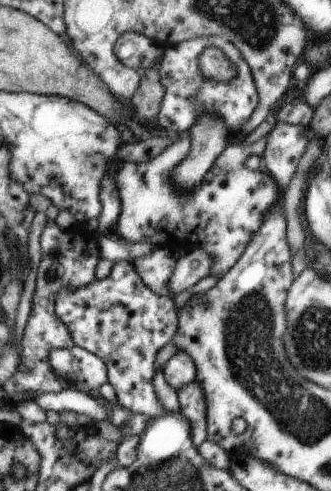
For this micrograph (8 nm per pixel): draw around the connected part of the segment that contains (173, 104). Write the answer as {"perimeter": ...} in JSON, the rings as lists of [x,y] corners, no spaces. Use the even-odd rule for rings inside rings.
{"perimeter":[[[203,36],[203,38],[192,38],[187,42],[166,47],[162,54],[162,64],[157,71],[162,86],[165,88],[165,96],[162,97],[157,122],[165,130],[187,131],[197,120],[197,116],[203,112],[203,114],[219,114],[219,118],[224,119],[226,126],[231,130],[230,135],[233,136],[249,120],[249,116],[257,106],[258,94],[249,66],[245,64],[239,50],[225,38]],[[204,48],[220,48],[223,56],[235,66],[235,78],[229,84],[207,80],[199,72],[199,56]]]}

